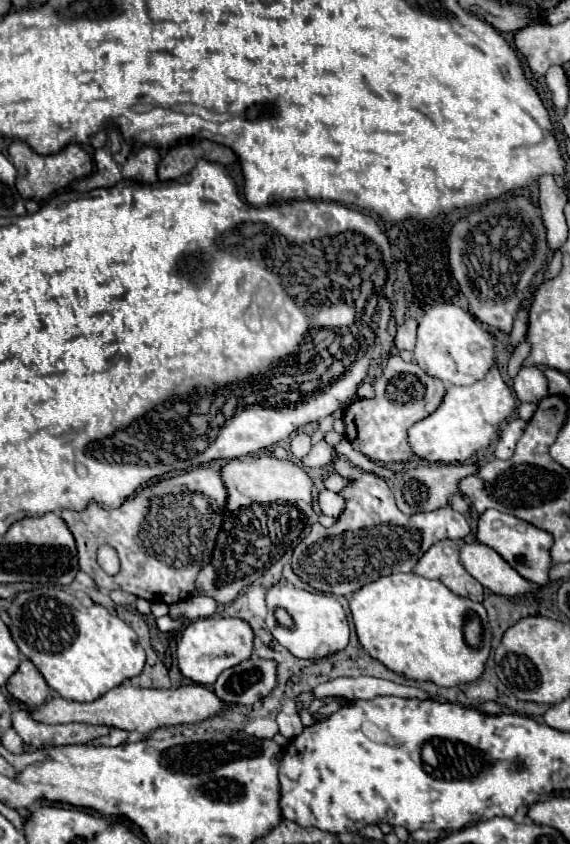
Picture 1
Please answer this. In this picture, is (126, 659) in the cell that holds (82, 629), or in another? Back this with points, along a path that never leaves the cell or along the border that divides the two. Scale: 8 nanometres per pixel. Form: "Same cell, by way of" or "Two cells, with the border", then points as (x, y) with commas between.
Same cell, by way of (106, 644)

